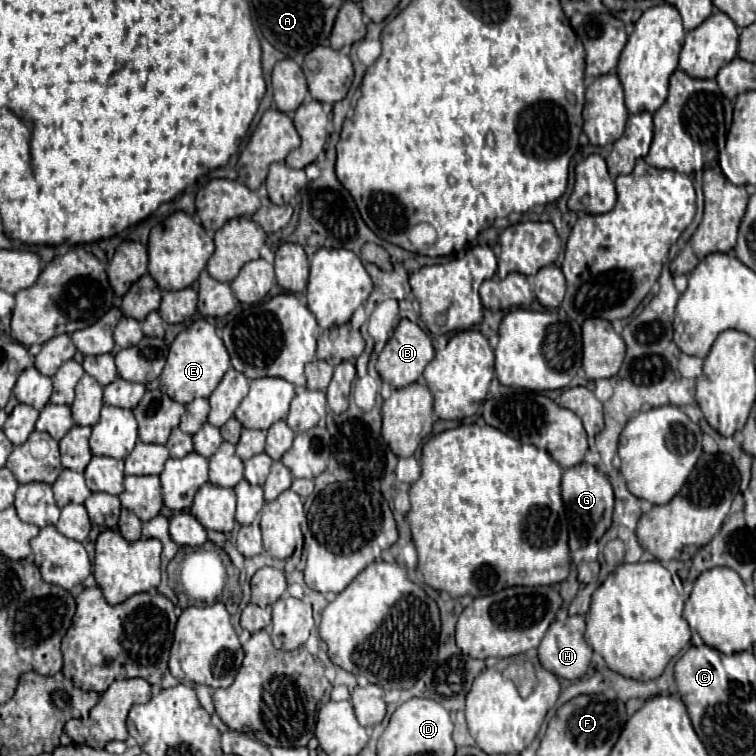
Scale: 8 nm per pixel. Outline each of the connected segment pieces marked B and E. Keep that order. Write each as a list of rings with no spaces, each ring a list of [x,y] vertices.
[[[402,319],[376,361],[376,371],[392,387],[406,387],[434,359],[430,337],[412,321]]]
[[[198,319],[184,331],[180,331],[172,341],[166,365],[160,375],[160,383],[174,401],[186,405],[196,397],[210,397],[210,393],[218,387],[228,367],[230,367],[230,357],[222,339],[216,335],[214,325],[210,325],[204,319]]]

